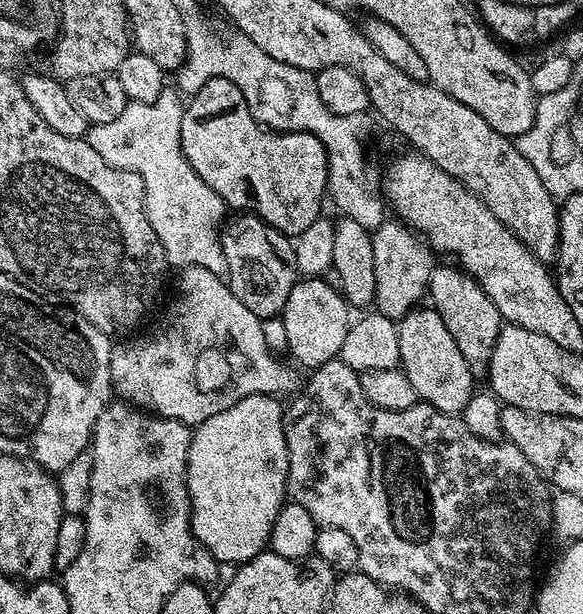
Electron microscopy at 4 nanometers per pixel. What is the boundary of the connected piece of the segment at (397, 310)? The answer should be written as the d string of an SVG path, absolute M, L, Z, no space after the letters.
M384 220L371 233L372 260L376 263L376 303L377 313L386 318L401 320L419 305L421 298L427 297L430 289L430 271L436 258L421 237L415 236L401 221Z

